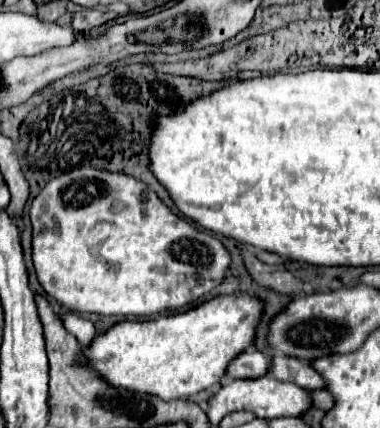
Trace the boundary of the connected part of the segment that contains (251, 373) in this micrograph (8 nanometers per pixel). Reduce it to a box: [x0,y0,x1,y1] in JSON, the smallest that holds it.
[227,350,269,380]

